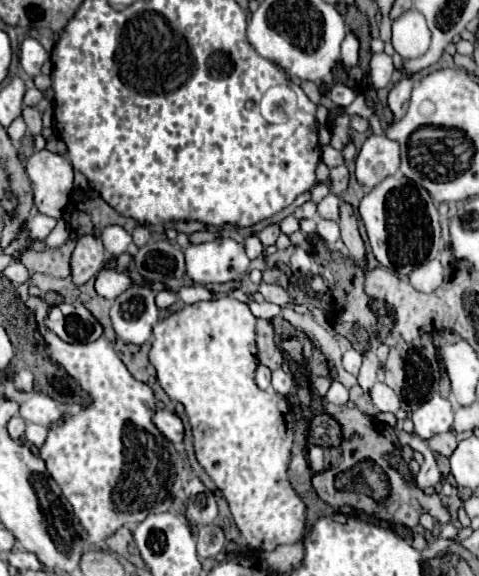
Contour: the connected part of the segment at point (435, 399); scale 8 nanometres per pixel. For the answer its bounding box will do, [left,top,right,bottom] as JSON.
[413,395,453,443]

